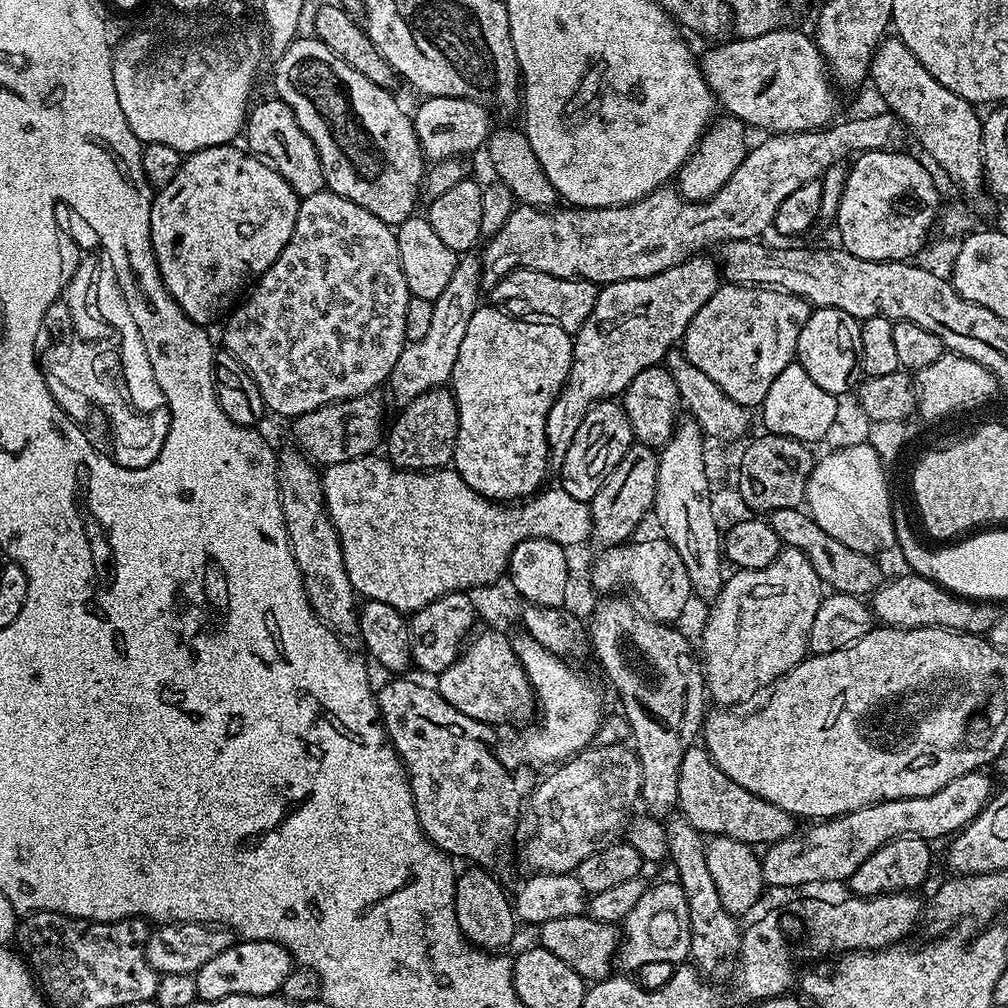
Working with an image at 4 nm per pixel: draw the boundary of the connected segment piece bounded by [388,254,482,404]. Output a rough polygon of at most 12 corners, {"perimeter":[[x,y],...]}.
{"perimeter":[[457,259],[425,338],[391,371],[398,403],[451,379],[480,307],[482,260]]}

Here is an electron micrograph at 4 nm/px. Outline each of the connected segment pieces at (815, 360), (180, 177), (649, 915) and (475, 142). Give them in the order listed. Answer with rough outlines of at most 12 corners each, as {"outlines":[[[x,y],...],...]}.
{"outlines":[[[816,308],[795,359],[831,396],[861,383],[861,321]],[[235,143],[152,197],[166,290],[195,324],[282,254],[301,197]],[[679,883],[645,887],[622,921],[618,964],[680,966],[692,955]],[[429,96],[414,111],[429,161],[488,143],[493,113],[466,98]]]}

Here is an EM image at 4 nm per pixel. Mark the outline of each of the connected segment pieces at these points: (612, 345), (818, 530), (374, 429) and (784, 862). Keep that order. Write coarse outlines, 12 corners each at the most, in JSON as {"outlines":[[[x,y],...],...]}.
{"outlines":[[[698,254],[603,285],[546,414],[559,470],[599,400],[657,367],[722,283]],[[805,509],[770,514],[785,547],[810,558],[833,593],[885,583],[879,559],[830,537]],[[379,395],[291,421],[313,464],[350,462],[386,436]],[[991,775],[866,804],[763,853],[776,888],[846,882],[886,842],[951,837],[984,809]]]}

